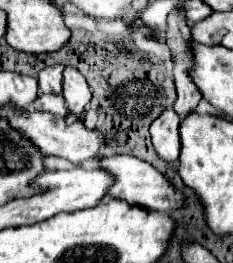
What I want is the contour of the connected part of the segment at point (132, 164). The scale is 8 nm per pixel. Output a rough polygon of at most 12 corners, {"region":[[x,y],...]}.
{"region":[[136,156],[102,158],[112,198],[172,212],[184,196]]}

